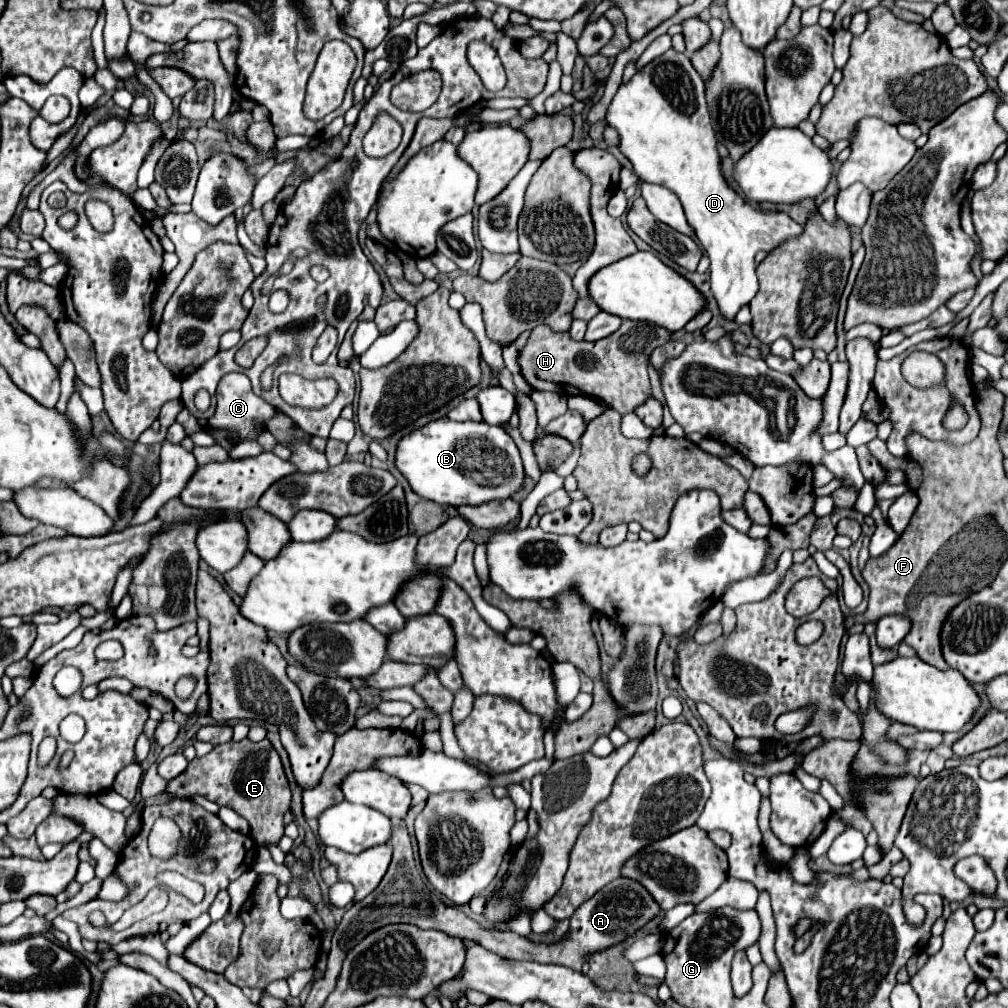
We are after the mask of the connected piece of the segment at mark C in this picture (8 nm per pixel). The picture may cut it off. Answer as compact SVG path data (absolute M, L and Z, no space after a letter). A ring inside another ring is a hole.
M229 373L219 381L217 387L217 409L209 419L209 425L215 429L231 429L241 435L241 439L255 439L259 431L265 429L265 419L275 415L275 407L265 403L251 391L251 381L243 373Z

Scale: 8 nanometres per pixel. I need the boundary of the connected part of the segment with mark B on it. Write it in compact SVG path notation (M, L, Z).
M433 419L423 427L401 437L395 451L395 467L409 481L413 493L423 499L441 503L441 505L479 505L491 499L507 499L521 489L525 479L523 463L515 441L505 433L503 427L489 425L483 421L451 421L451 419Z

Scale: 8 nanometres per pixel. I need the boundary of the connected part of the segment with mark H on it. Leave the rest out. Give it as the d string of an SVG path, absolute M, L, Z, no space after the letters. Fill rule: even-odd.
M623 321L621 327L599 341L573 341L567 333L555 333L549 327L535 327L519 351L519 367L525 381L537 391L553 391L559 395L587 395L603 399L621 415L633 413L639 403L651 397L647 375L647 359L651 351L667 343L669 331L653 323Z

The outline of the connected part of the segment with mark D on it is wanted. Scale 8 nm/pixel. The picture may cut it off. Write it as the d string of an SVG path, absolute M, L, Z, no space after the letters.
M669 49L661 57L647 63L641 71L637 71L627 83L621 83L615 97L607 107L605 121L611 129L619 133L619 151L625 155L635 173L649 183L659 183L671 189L685 211L689 225L695 231L703 251L711 261L711 293L717 299L719 311L727 321L733 321L735 315L743 305L749 305L751 299L757 295L757 275L753 273L753 257L757 251L773 251L779 243L787 241L789 237L797 237L803 233L803 227L793 221L787 213L777 211L761 211L745 203L723 179L719 153L717 153L717 139L711 127L709 109L705 103L705 83L701 75L693 69L689 57L685 53L677 53Z

